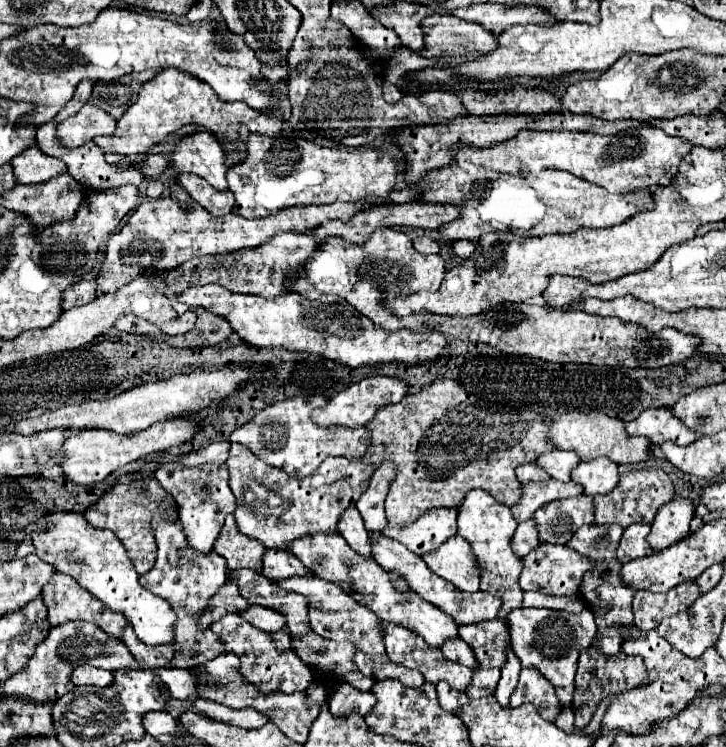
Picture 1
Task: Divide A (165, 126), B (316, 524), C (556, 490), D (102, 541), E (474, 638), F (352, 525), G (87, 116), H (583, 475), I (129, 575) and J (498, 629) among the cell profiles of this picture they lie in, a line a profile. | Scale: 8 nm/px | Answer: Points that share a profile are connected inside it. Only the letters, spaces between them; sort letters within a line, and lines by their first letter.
A
B
C
D I
E J
F
G
H

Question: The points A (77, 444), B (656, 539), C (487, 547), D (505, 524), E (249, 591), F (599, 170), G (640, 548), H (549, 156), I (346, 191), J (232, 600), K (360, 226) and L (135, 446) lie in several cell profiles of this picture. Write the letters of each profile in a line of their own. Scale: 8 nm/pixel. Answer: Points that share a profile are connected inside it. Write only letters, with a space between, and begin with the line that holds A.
A L
B
C D
E
F H
G
I
J
K

